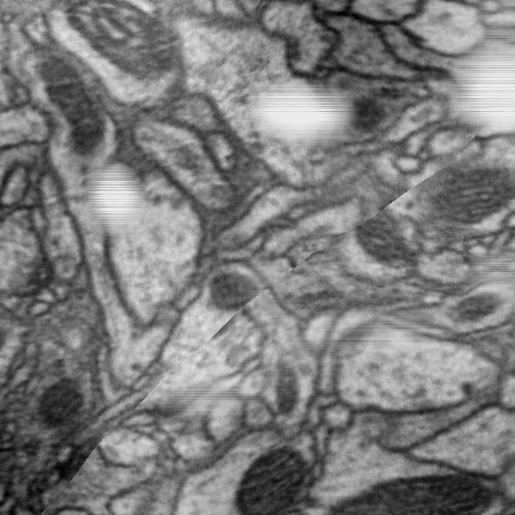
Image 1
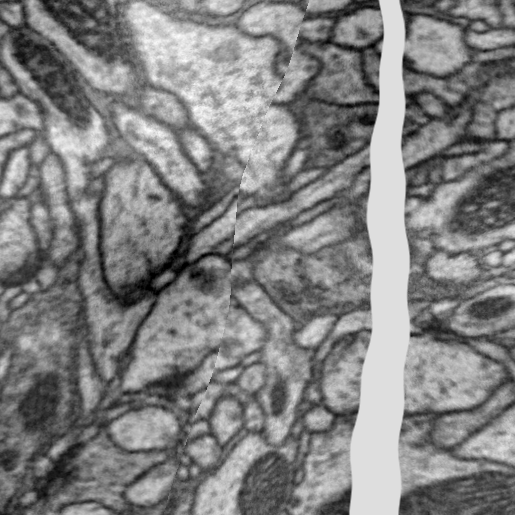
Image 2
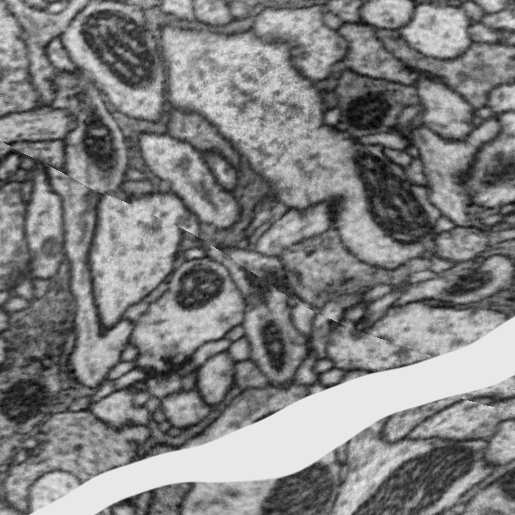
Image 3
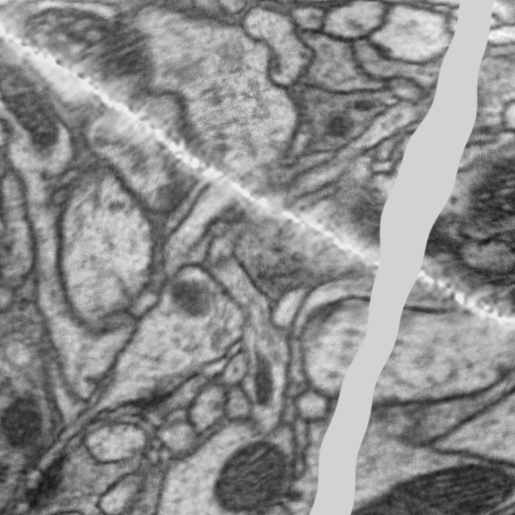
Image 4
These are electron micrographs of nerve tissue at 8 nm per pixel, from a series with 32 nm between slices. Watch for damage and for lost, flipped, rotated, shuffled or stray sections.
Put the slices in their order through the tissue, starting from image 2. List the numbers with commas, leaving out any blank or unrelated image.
2, 4, 1, 3

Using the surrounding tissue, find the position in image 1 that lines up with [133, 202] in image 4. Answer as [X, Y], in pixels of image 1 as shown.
[182, 196]

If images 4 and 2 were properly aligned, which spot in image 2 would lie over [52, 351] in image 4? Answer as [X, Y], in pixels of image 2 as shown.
[82, 329]

